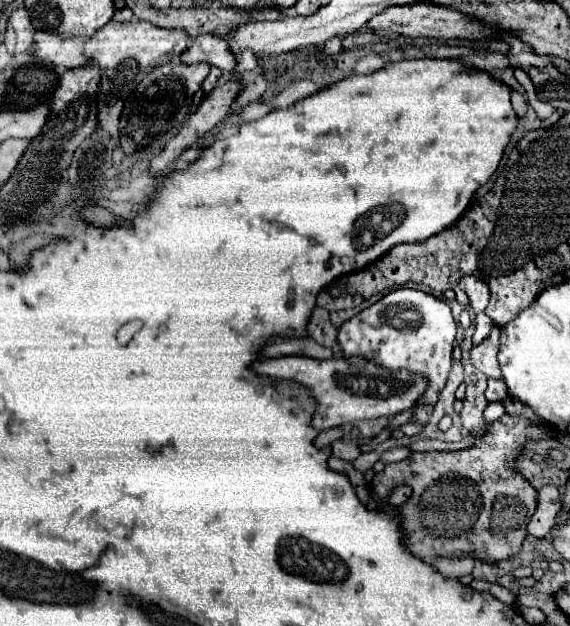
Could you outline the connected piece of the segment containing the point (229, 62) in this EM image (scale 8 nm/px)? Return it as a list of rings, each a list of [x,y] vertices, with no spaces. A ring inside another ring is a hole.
[[[201,34],[193,40],[191,48],[187,52],[183,52],[181,60],[185,64],[199,64],[199,62],[209,62],[217,68],[221,68],[222,76],[218,81],[218,84],[223,84],[236,77],[235,66],[237,60],[235,60],[235,54],[231,52],[229,44],[215,36],[215,34]]]

